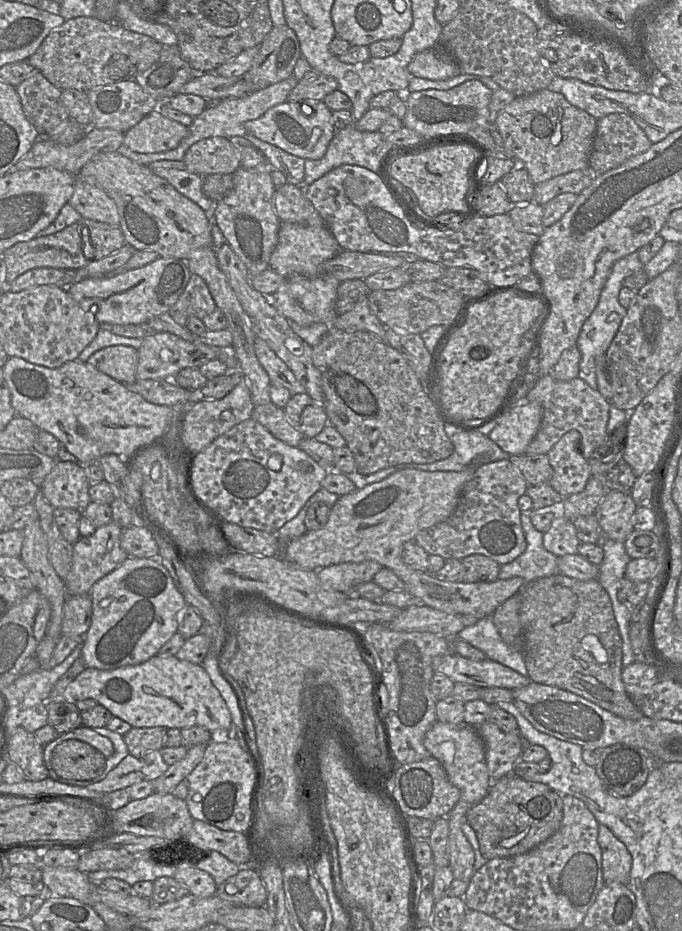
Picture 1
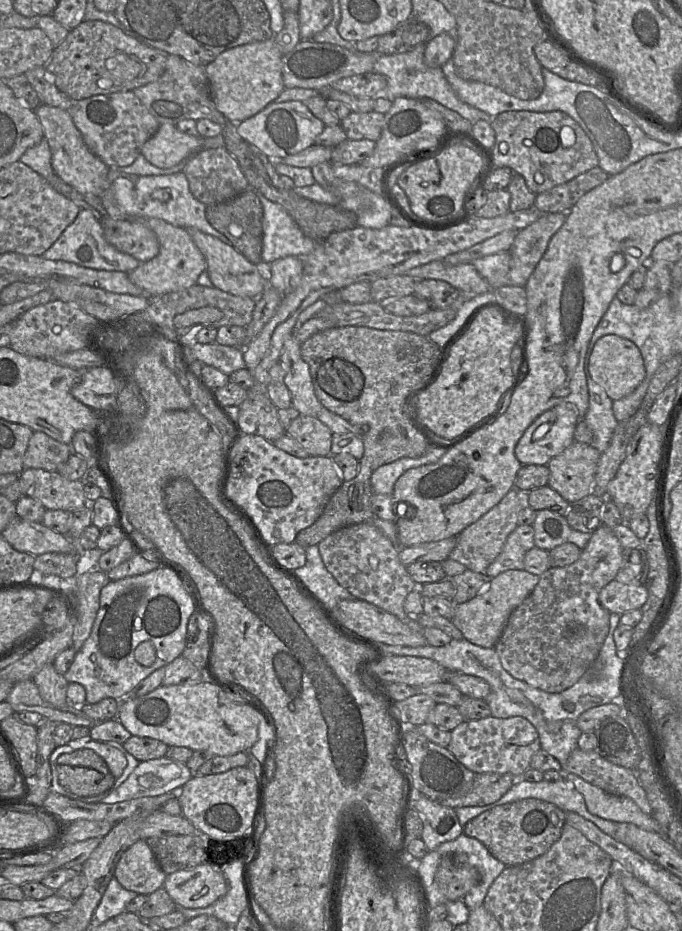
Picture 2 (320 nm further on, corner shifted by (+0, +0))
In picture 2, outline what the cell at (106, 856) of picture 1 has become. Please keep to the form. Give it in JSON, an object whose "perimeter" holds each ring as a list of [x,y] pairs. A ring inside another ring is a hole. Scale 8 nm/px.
{"perimeter":[[[140,839],[121,855],[114,877],[125,889],[150,895],[163,887],[167,874],[160,868],[146,840]]]}

